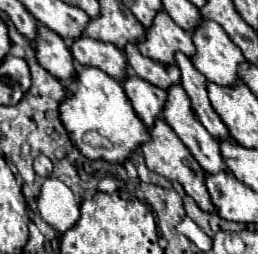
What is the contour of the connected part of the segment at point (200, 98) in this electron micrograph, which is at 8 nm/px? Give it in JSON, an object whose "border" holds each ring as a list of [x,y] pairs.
{"border":[[[183,53],[175,55],[177,67],[181,69],[181,85],[187,91],[193,111],[197,115],[197,119],[203,123],[203,127],[219,139],[227,139],[231,143],[237,143],[233,137],[229,137],[229,129],[227,125],[221,121],[221,117],[215,113],[215,109],[211,107],[209,95],[207,95],[207,79],[203,73],[199,73],[195,69],[195,65],[191,63],[189,57],[185,57]]]}

